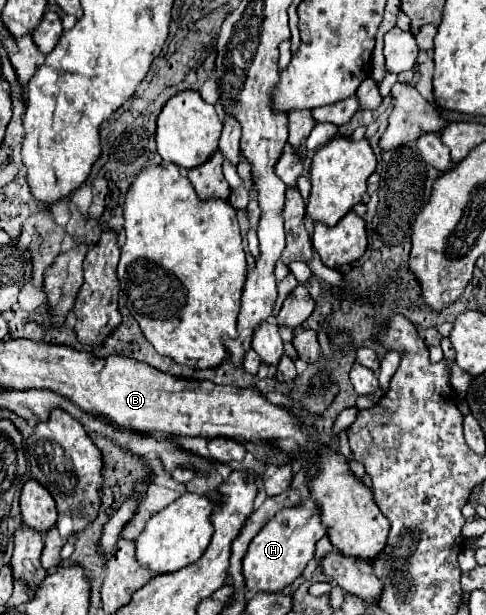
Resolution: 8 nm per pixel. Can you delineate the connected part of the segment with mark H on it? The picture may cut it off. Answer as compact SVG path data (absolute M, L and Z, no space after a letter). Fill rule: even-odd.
M299 504L295 508L277 512L247 548L247 554L243 558L245 588L249 592L283 592L303 574L307 562L315 554L317 540L325 534L327 528L321 524L317 508L305 508Z

